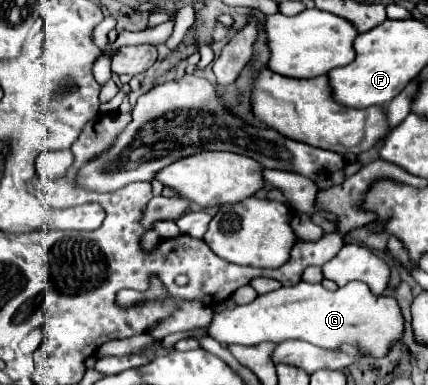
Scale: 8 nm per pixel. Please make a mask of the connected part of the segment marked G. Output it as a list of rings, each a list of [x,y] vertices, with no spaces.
[[[352,281],[346,287],[328,291],[322,283],[298,283],[294,287],[280,287],[266,295],[258,295],[248,305],[236,309],[214,311],[208,325],[208,335],[218,343],[258,345],[262,341],[286,341],[304,339],[324,349],[338,349],[342,343],[358,345],[362,355],[384,357],[394,341],[402,337],[404,319],[400,307],[392,297],[374,295],[360,281]]]

